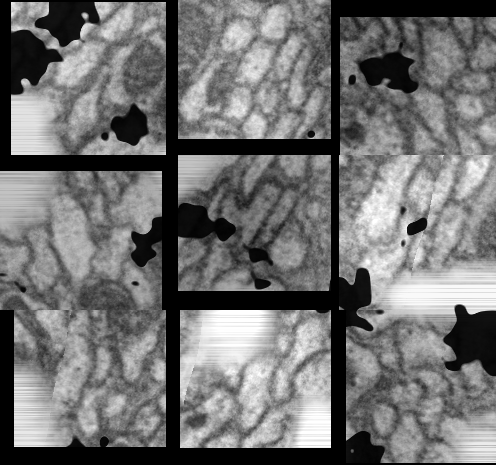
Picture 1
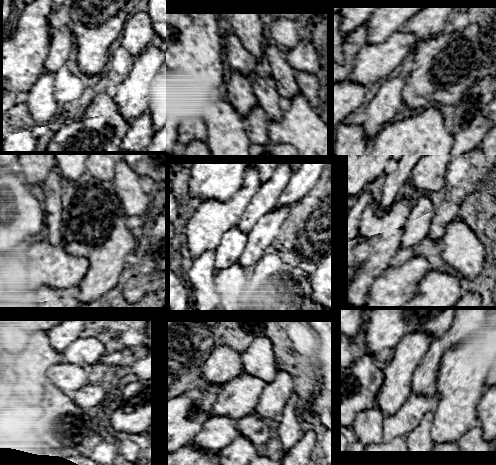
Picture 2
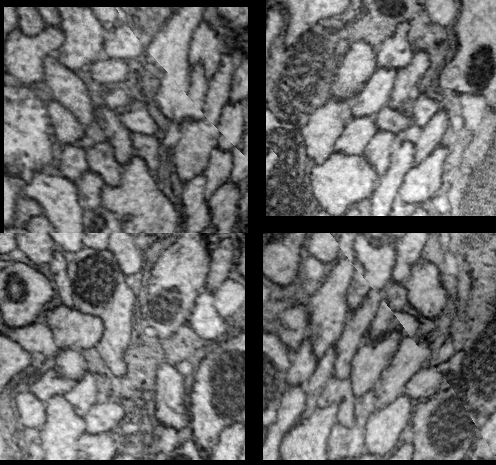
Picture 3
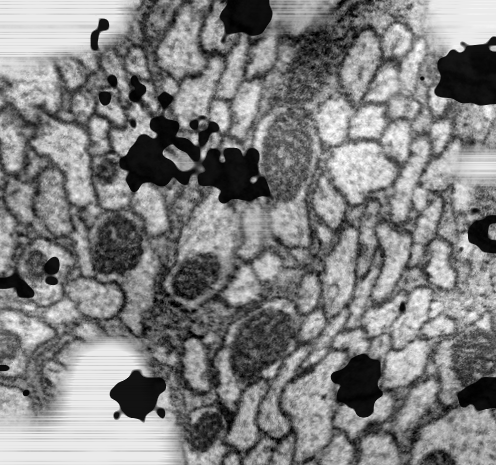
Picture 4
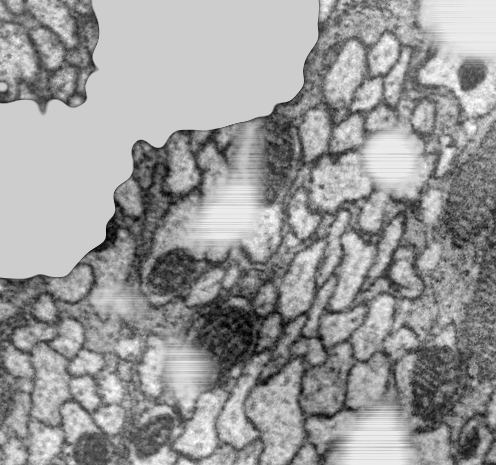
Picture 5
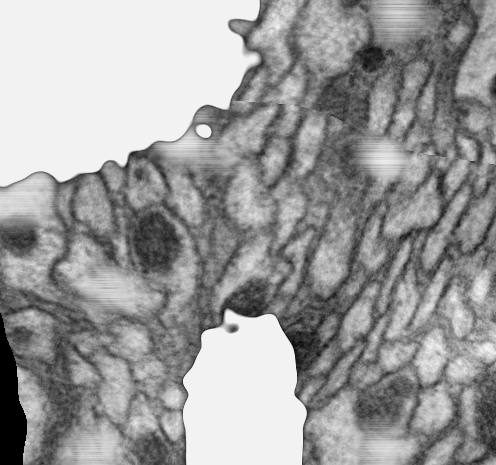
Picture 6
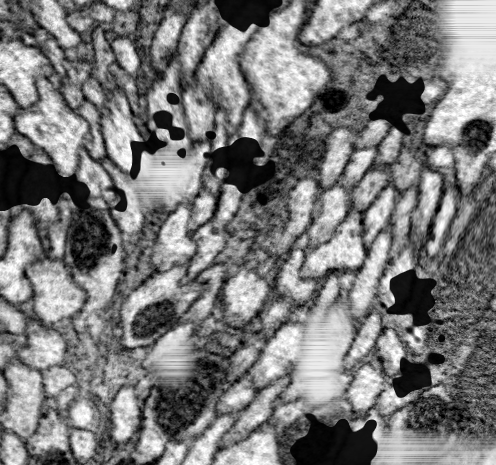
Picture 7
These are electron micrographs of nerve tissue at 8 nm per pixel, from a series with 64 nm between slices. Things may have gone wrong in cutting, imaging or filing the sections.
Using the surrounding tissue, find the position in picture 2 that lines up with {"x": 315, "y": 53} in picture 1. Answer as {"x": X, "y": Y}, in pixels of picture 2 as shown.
{"x": 309, "y": 394}

